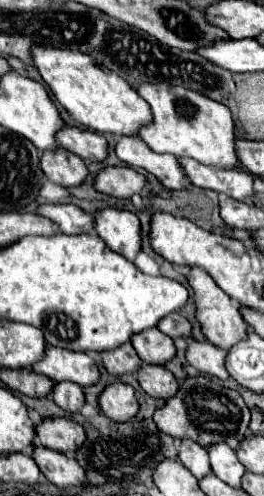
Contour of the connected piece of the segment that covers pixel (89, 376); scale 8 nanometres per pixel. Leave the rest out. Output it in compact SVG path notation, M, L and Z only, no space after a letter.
M46 346L46 356L32 364L34 372L48 376L52 382L70 380L80 386L90 386L98 382L96 362L84 352L70 352L64 348Z

